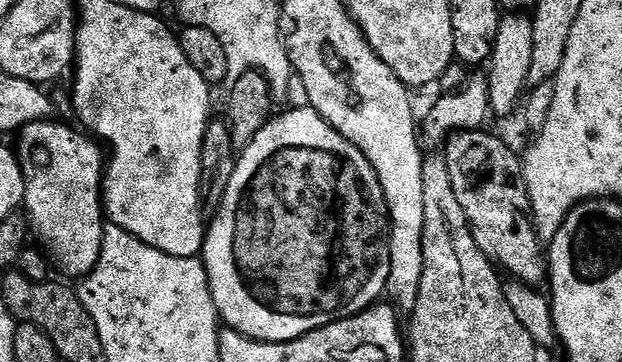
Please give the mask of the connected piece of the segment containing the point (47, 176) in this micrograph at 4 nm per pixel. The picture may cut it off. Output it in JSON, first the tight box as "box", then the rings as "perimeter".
{"box":[18,121,106,279],"perimeter":[[[36,121],[21,130],[18,156],[23,167],[23,206],[33,234],[44,243],[59,270],[61,267],[64,274],[83,279],[96,270],[101,259],[106,219],[100,187],[104,184],[106,157],[93,138],[54,122]]]}

